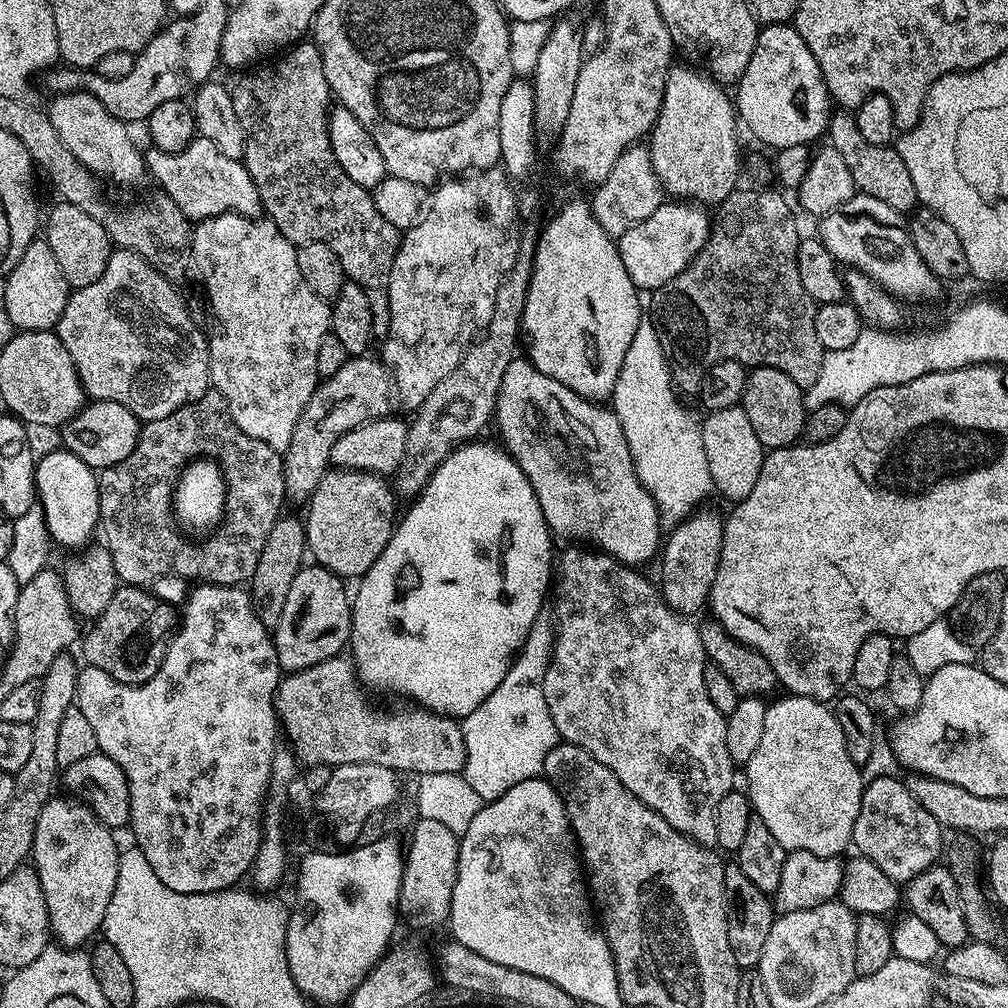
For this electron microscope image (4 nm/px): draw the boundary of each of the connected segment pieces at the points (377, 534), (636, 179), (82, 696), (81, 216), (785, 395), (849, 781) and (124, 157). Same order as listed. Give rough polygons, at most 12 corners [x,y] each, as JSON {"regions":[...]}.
{"regions":[[[332,468],[307,501],[306,548],[362,578],[398,523],[374,472]],[[643,143],[627,148],[590,196],[613,238],[666,200]],[[197,583],[145,684],[81,667],[135,847],[178,894],[252,870],[273,633]],[[73,204],[46,212],[46,239],[69,289],[98,282],[114,251]],[[752,368],[740,404],[766,450],[804,435],[805,389]],[[827,703],[768,704],[746,795],[788,852],[839,857],[866,776]],[[89,92],[46,111],[58,138],[89,172],[145,177],[125,121]]]}

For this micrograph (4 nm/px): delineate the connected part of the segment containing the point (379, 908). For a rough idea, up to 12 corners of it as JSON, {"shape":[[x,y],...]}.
{"shape":[[391,838],[309,851],[286,934],[309,1001],[384,960],[404,869]]}

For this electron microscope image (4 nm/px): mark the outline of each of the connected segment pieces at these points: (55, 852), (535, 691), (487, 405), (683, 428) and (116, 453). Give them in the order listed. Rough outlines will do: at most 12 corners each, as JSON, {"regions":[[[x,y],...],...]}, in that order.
{"regions":[[[53,795],[30,864],[61,948],[103,929],[118,882],[113,829]],[[542,614],[463,717],[462,775],[485,802],[543,773],[560,740]],[[535,231],[500,284],[494,314],[408,424],[394,473],[419,496],[455,448],[493,423],[517,355]],[[651,315],[610,407],[664,526],[714,492]],[[92,400],[63,424],[66,451],[94,470],[130,458],[142,421]]]}

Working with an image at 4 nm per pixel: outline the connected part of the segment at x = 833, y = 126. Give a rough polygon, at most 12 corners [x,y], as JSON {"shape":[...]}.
{"shape":[[833,111],[826,140],[857,189],[901,214],[917,207],[895,147],[866,142],[851,111]]}

